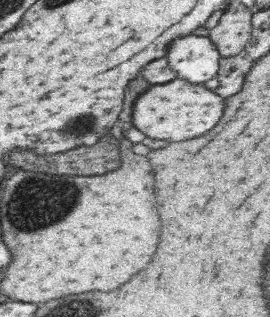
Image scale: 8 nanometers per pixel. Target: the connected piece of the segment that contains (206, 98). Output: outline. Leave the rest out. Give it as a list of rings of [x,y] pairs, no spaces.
[[[175,79],[173,83],[151,87],[149,93],[141,95],[135,105],[135,127],[139,127],[147,137],[153,139],[169,139],[169,141],[187,141],[203,135],[213,129],[221,115],[225,113],[225,99],[203,85],[193,85],[183,79]]]

